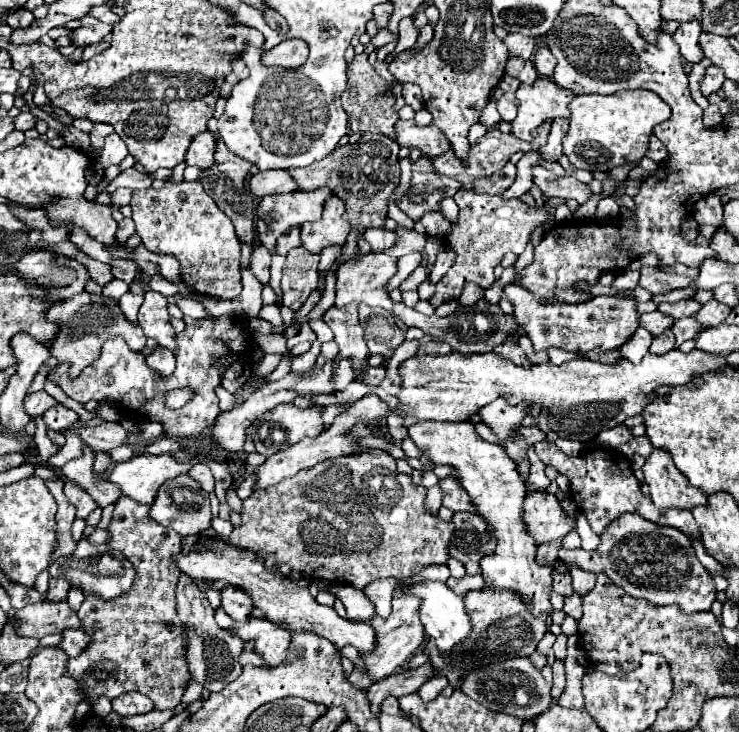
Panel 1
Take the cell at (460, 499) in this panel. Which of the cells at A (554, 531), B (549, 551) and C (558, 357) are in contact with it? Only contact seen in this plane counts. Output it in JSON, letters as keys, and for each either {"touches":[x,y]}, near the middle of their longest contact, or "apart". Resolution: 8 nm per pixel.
{"A":"apart","B":"apart","C":"apart"}

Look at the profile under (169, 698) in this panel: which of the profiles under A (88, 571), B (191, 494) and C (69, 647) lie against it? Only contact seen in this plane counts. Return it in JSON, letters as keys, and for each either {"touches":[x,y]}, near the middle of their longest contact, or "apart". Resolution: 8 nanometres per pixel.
{"A":{"touches":[132,580]},"B":{"touches":[162,525]},"C":{"touches":[85,643]}}

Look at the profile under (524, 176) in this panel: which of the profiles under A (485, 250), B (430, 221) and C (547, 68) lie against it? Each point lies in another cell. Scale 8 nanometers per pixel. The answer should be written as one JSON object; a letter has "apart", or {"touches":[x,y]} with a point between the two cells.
{"A":{"touches":[510,197]},"B":"apart","C":"apart"}

